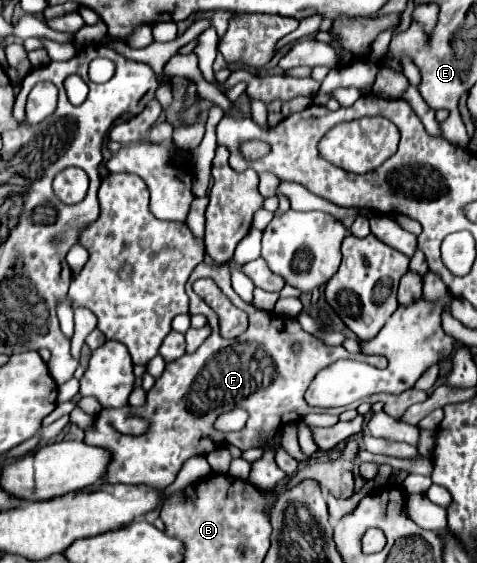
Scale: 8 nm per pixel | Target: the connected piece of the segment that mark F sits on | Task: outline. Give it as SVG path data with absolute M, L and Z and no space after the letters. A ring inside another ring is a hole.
M200 263L188 283L186 293L190 297L192 313L204 313L208 317L208 325L212 327L212 335L198 347L196 353L182 355L180 359L166 363L166 369L156 385L148 391L148 399L144 407L126 407L126 413L134 417L142 417L150 421L150 427L142 435L124 435L118 433L110 421L108 411L100 411L96 427L84 435L84 443L92 447L102 447L112 455L112 463L108 463L108 475L104 475L104 483L124 483L124 485L138 485L144 483L148 487L164 489L168 487L182 463L194 455L208 455L210 451L218 449L224 441L230 441L240 451L250 447L258 447L260 439L266 441L278 427L284 425L284 417L290 415L290 423L302 419L308 413L329 413L339 416L344 411L357 407L362 403L355 401L353 405L323 409L308 407L304 403L304 391L308 383L312 383L312 375L320 371L320 367L328 367L336 359L360 359L360 355L348 353L344 347L328 347L314 339L310 333L302 331L302 327L290 317L276 317L274 313L266 313L256 309L254 305L244 303L238 293L230 285L230 265L208 265ZM200 277L210 277L216 285L230 297L235 306L240 306L250 317L250 327L242 337L224 339L218 333L217 314L204 303L194 291L192 283ZM292 345L302 345L300 353L292 351ZM234 407L242 407L248 411L248 423L244 429L236 433L220 433L212 427L214 419L230 411Z

